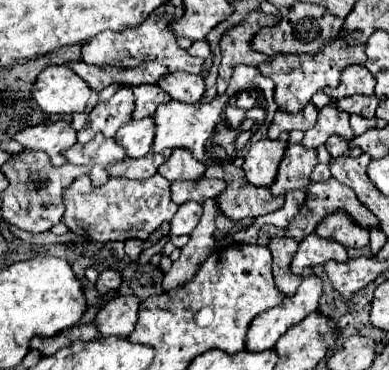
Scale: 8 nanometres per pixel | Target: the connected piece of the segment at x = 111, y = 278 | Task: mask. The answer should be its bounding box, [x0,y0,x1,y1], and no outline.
[95,269,121,293]

